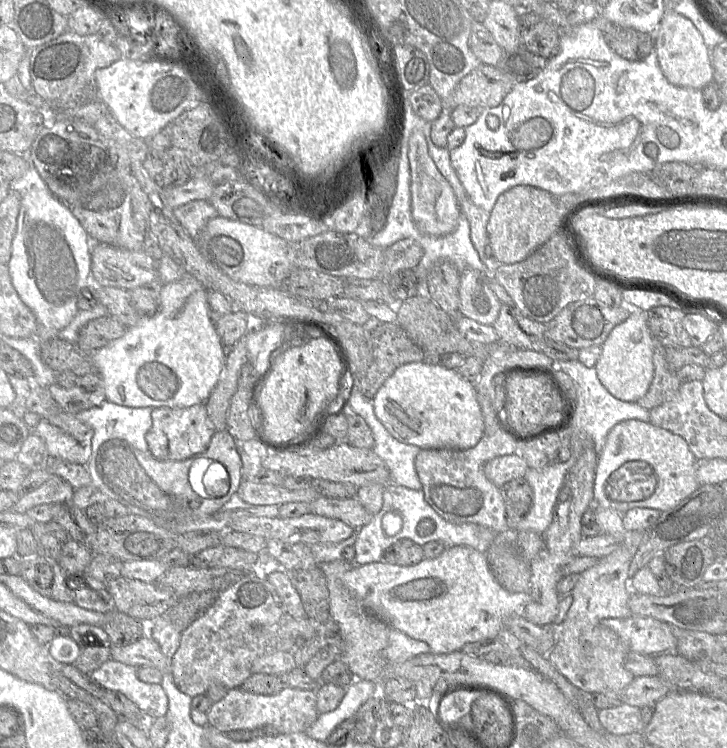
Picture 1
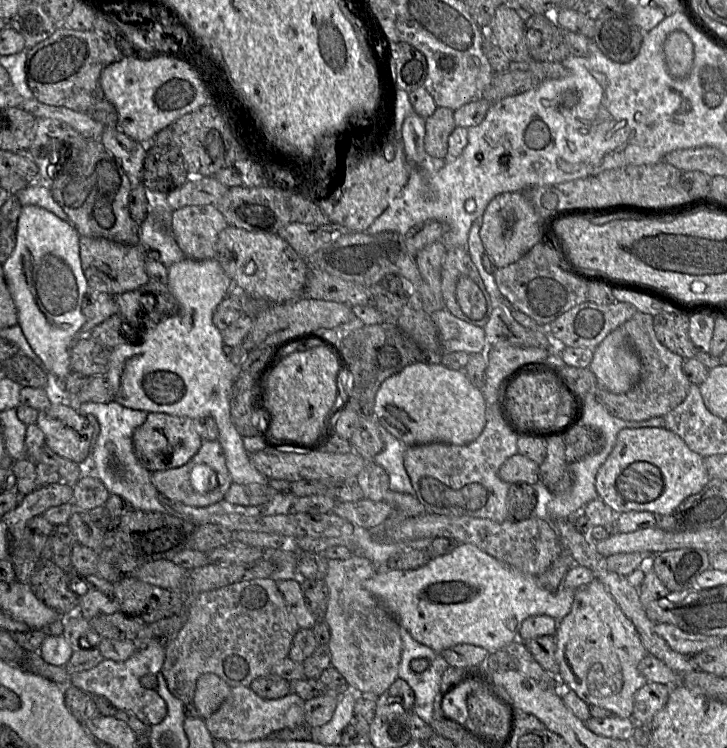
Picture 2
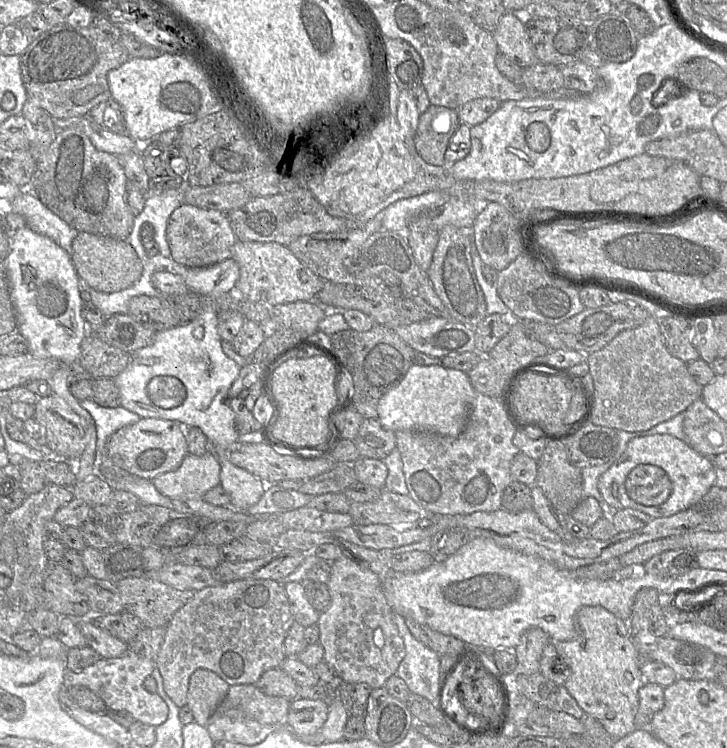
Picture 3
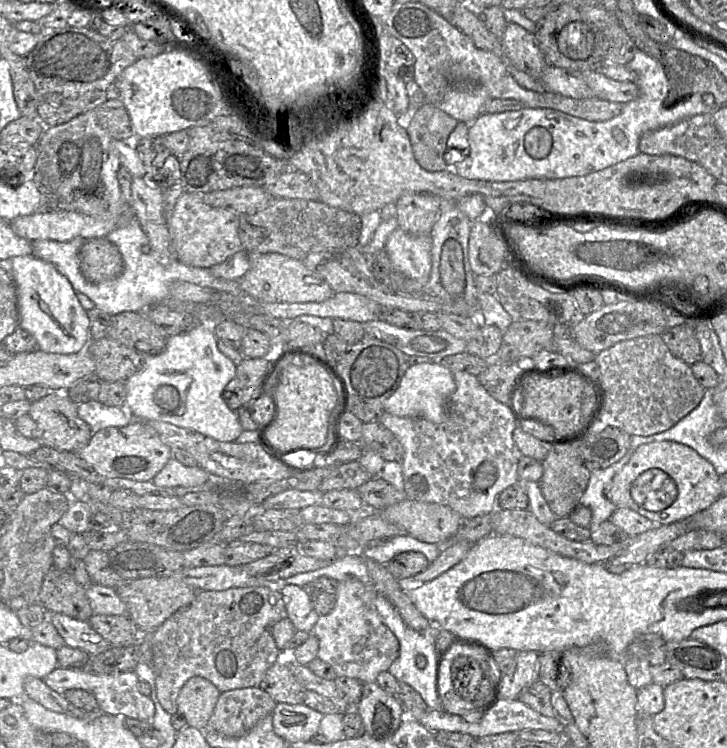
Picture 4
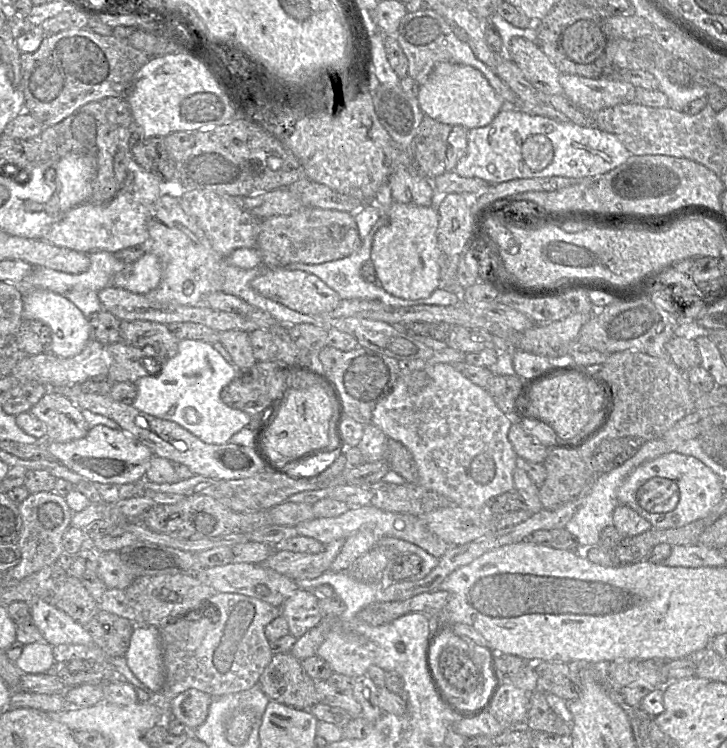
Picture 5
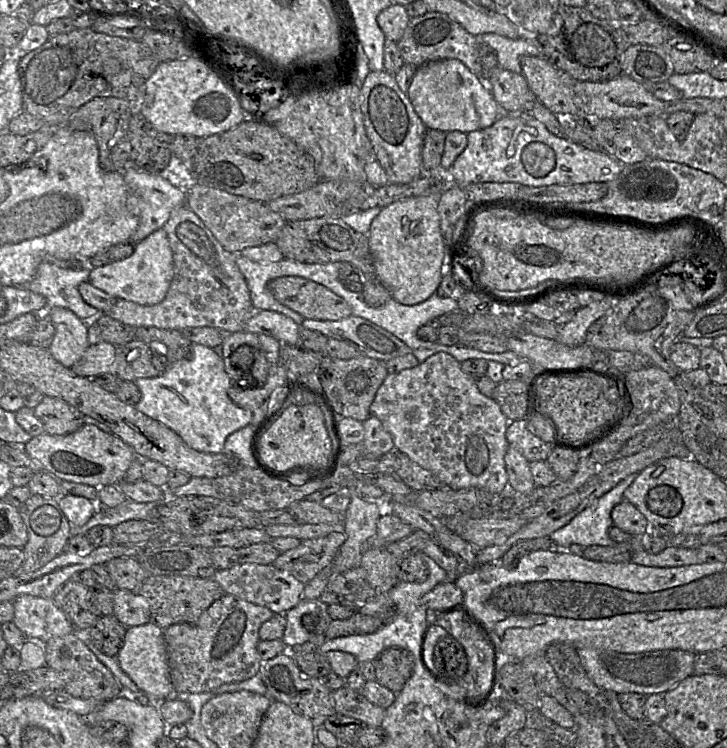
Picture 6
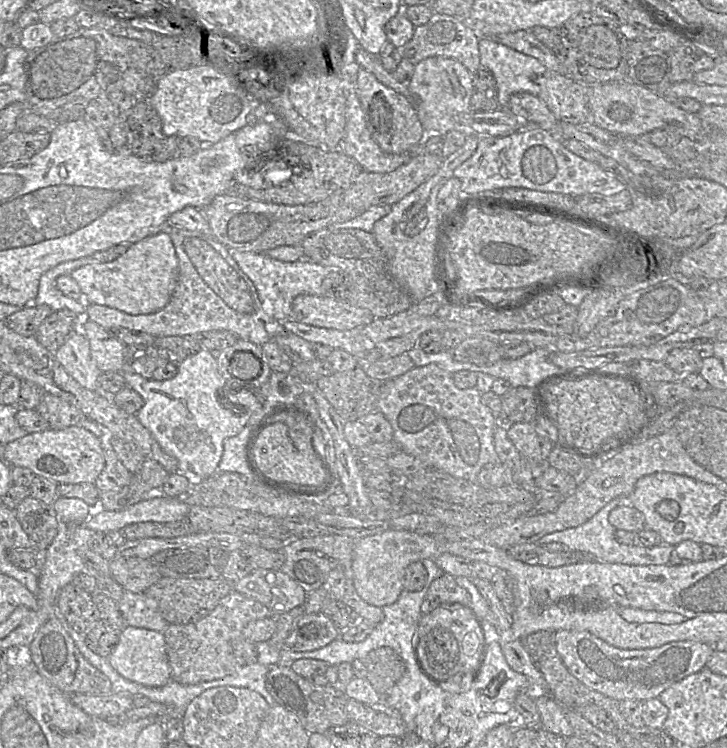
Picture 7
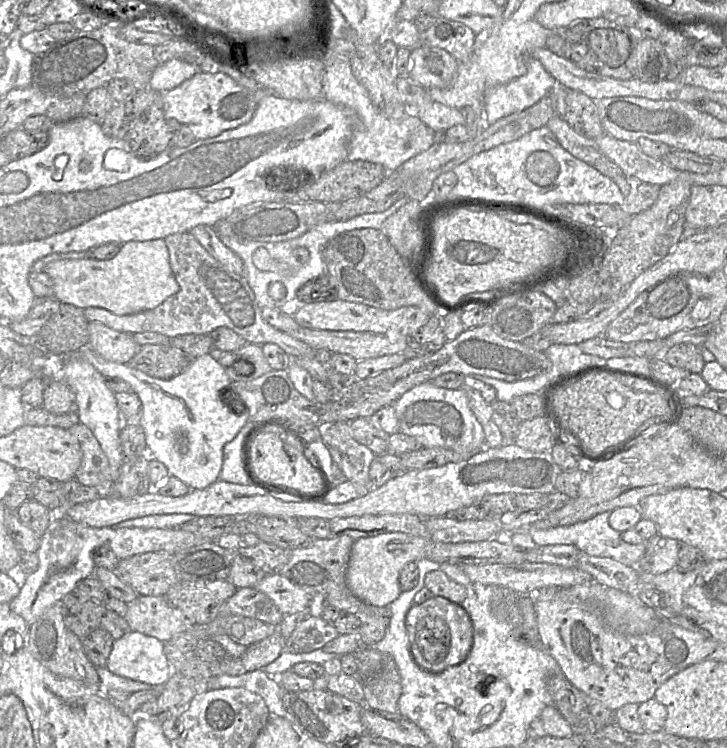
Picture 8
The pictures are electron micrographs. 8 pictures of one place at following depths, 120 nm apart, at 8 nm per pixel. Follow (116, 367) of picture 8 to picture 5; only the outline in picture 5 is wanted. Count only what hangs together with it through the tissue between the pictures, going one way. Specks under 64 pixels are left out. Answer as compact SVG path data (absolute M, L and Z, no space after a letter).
M182 339L177 354L164 362L158 374L141 377L135 382L137 395L132 406L179 424L207 444L225 444L250 422L249 414L226 405L221 399L222 389L239 377L239 371L213 344Z

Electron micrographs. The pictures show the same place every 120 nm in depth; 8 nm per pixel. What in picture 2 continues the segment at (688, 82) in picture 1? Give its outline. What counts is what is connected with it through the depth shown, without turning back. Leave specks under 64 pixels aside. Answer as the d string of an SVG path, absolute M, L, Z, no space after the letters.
M681 31L671 32L664 42L666 69L671 77L688 76L694 61L694 47L689 36Z

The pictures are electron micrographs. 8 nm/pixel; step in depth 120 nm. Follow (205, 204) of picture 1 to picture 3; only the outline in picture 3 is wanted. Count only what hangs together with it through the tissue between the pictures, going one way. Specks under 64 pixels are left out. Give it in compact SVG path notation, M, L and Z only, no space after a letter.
M185 203L170 215L166 235L172 259L189 267L210 266L231 258L232 248L237 241L227 214Z

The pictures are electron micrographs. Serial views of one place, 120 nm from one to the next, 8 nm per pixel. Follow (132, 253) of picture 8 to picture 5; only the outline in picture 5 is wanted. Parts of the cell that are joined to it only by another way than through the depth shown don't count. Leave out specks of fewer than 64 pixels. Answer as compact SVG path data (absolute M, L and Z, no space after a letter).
M146 251L139 259L126 266L112 278L111 286L135 294L147 294L155 289L161 280L162 266L159 258Z

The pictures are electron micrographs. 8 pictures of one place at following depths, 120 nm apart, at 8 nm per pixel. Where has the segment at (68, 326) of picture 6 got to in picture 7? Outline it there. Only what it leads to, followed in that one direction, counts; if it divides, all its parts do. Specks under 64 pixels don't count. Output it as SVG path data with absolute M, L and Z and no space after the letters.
M81 330L73 331L54 353L65 371L82 387L96 391L100 371L93 361L89 341Z

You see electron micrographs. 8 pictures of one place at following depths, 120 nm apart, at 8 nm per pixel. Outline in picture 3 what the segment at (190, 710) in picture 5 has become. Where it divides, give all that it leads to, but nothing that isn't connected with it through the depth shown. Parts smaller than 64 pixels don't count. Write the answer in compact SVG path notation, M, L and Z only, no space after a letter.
M198 669L190 677L187 693L187 706L191 709L194 722L205 726L211 715L226 697L230 685L220 676L208 669Z

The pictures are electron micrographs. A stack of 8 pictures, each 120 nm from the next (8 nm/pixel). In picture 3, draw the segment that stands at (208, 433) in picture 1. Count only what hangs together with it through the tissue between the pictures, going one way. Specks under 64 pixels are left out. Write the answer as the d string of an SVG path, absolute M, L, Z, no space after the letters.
M141 418L111 435L106 443L106 454L115 466L127 473L153 480L160 474L176 470L188 454L185 426L173 420Z

